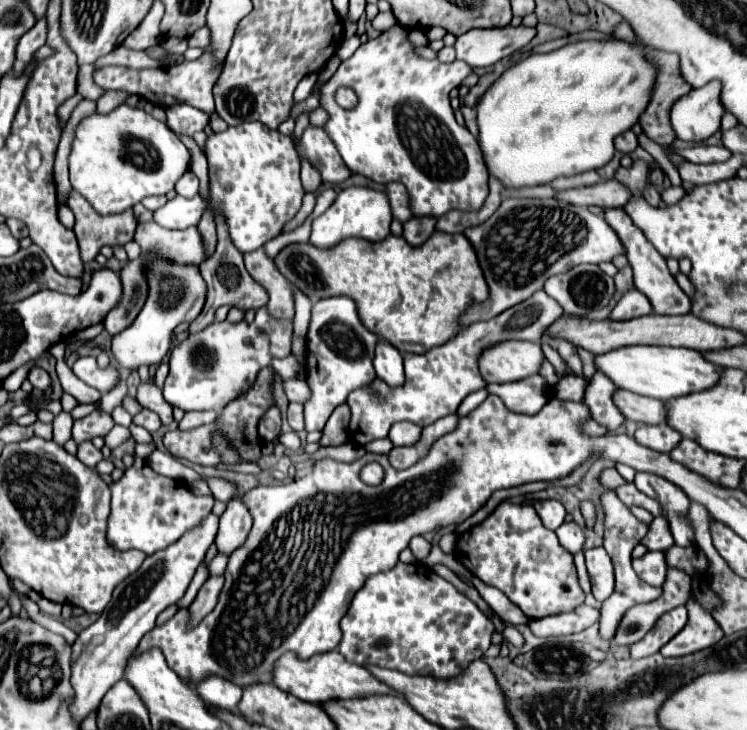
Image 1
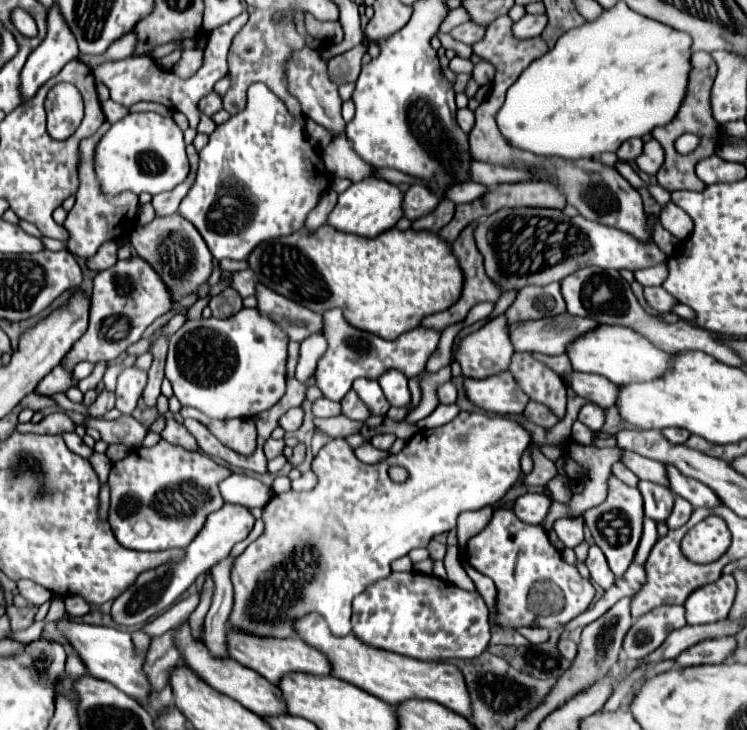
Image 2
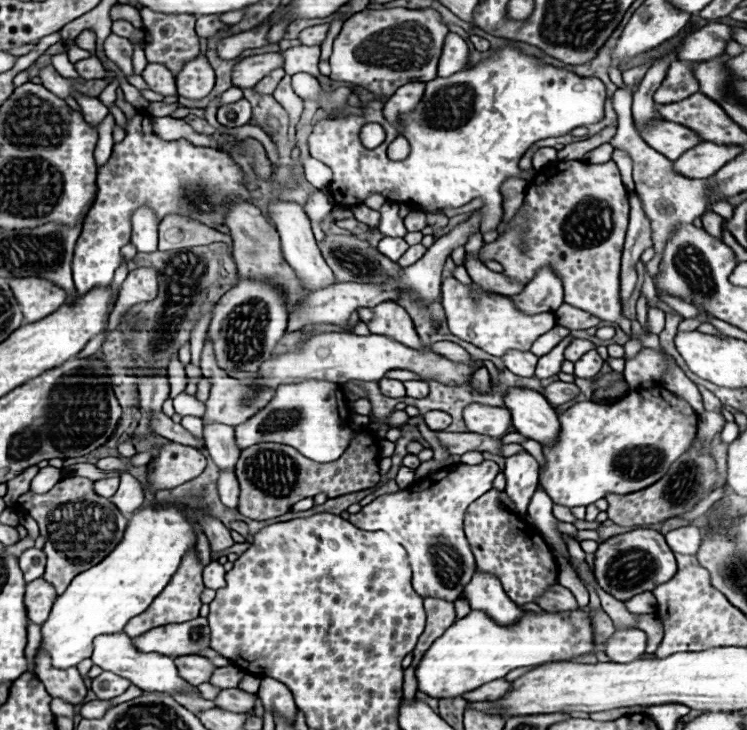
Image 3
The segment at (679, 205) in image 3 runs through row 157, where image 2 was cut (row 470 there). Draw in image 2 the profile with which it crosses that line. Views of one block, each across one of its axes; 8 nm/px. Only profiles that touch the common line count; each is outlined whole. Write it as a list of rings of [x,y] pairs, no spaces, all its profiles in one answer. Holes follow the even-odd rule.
[[[624,450],[624,452],[622,452],[620,462],[622,462],[626,468],[630,468],[640,480],[650,480],[650,482],[668,486],[668,480],[666,480],[666,472],[664,472],[664,464],[662,464],[662,462],[644,458],[644,456],[640,456],[640,454],[636,454],[636,452],[630,452],[630,450]]]

